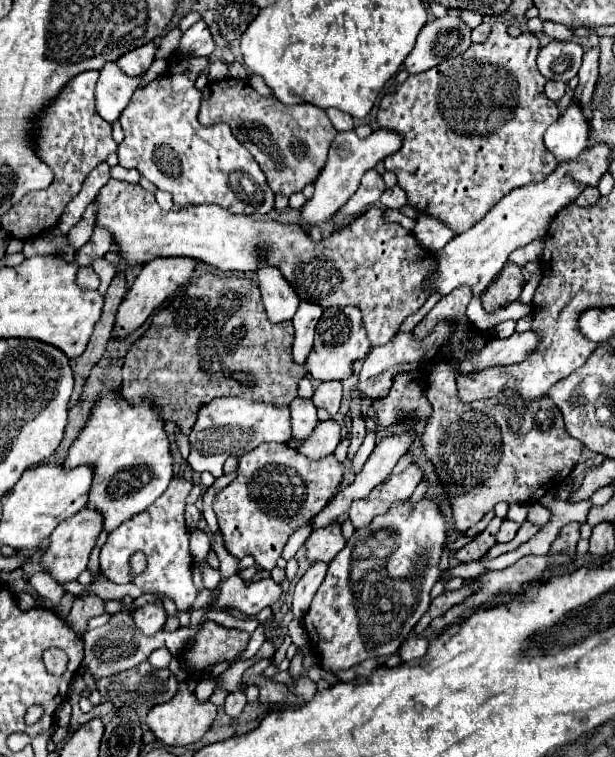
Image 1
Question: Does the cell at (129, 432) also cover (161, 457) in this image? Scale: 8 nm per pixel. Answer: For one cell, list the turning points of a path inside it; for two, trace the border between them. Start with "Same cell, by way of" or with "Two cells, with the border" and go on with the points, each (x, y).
Same cell, by way of (139, 450)

